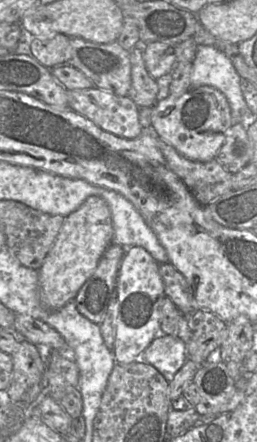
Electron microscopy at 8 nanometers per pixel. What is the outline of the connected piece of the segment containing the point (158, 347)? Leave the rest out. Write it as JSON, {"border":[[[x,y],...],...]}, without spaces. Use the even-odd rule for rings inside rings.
{"border":[[[159,335],[143,351],[140,359],[154,366],[171,382],[187,360],[187,344],[177,336]]]}

